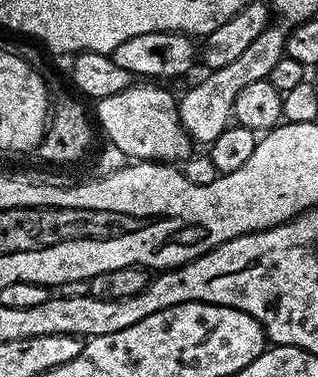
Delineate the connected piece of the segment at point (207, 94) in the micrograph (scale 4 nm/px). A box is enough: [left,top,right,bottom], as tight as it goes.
[180,29,286,145]

